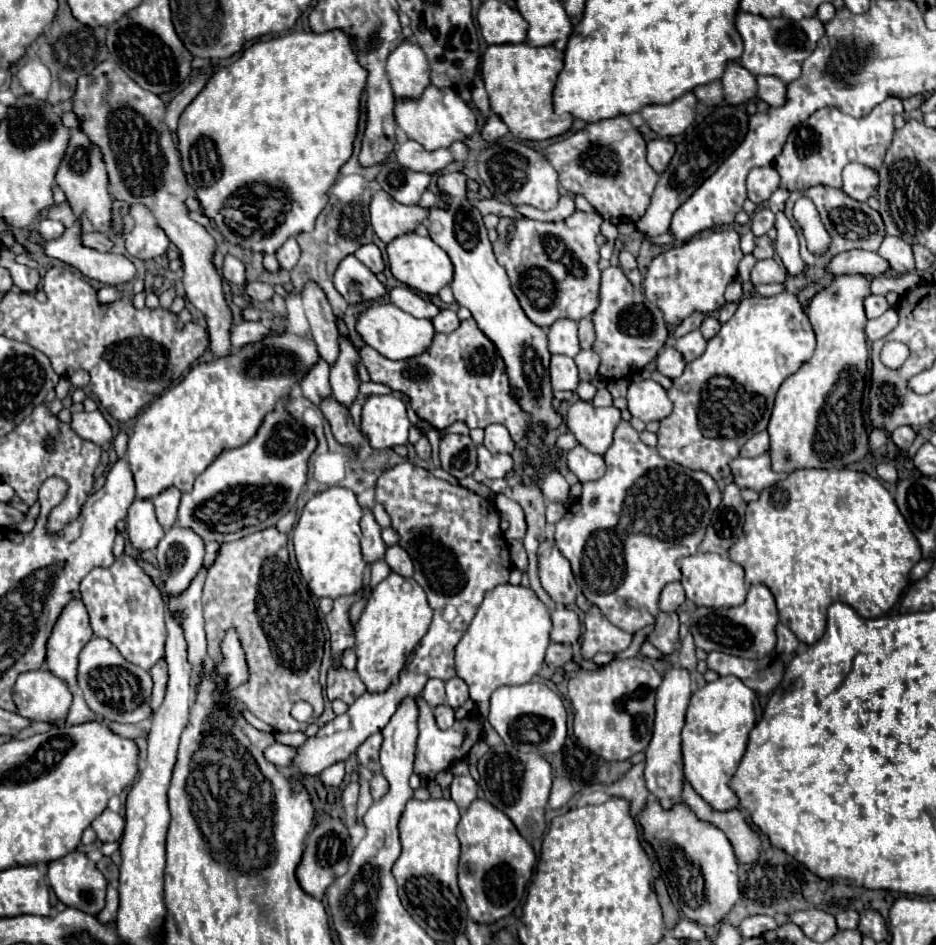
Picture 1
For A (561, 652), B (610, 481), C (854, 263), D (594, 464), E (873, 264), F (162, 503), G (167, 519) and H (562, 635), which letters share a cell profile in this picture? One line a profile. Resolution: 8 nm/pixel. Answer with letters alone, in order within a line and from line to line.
A
B
C E
D
F G
H

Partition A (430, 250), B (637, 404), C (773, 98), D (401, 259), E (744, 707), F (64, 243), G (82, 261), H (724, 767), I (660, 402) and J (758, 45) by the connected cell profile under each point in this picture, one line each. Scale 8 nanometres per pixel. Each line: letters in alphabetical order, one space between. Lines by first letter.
A D
B I
C
E H
F G
J

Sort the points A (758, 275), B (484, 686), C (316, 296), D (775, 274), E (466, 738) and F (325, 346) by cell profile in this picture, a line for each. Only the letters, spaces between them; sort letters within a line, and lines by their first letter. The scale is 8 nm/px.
A D
B
C F
E

